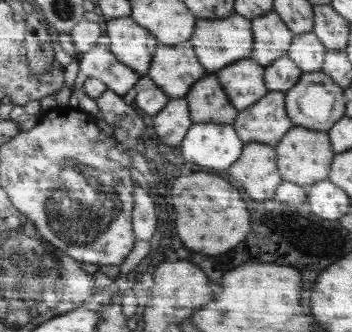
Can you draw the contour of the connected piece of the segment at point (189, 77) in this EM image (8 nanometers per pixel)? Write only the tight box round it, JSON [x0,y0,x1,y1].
[147,41,209,98]

